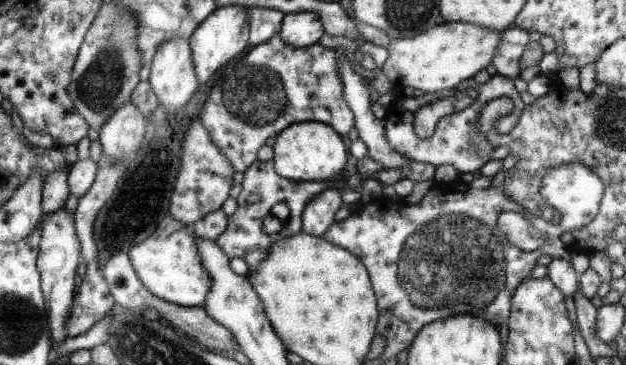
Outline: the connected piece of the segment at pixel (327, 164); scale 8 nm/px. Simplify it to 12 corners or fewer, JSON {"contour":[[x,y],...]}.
{"contour":[[292,124],[278,134],[275,172],[332,182],[348,150],[331,125]]}

